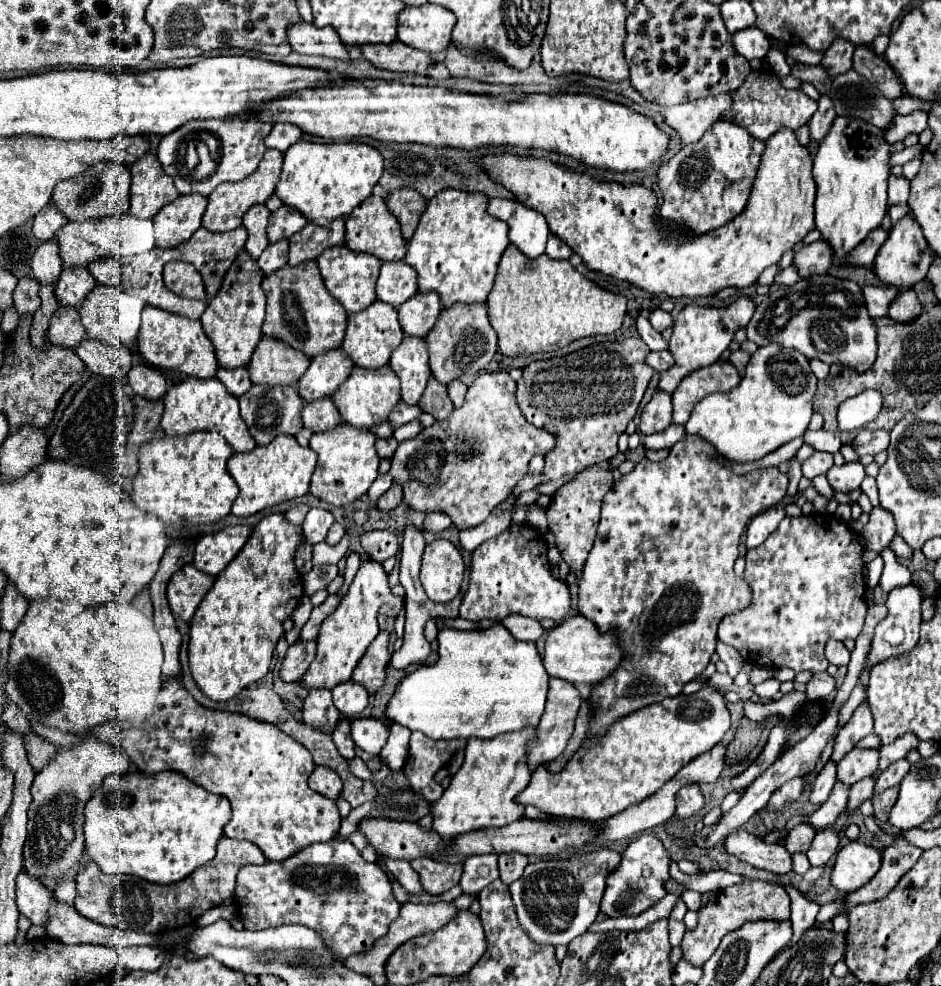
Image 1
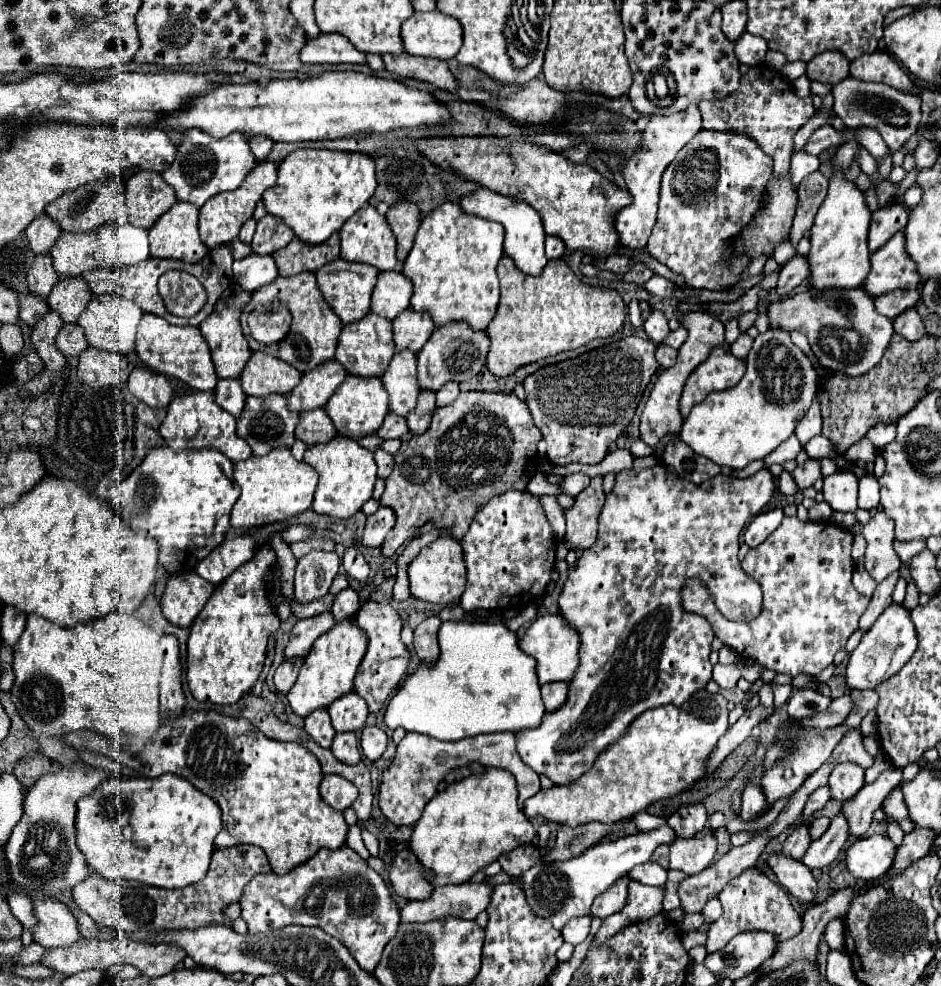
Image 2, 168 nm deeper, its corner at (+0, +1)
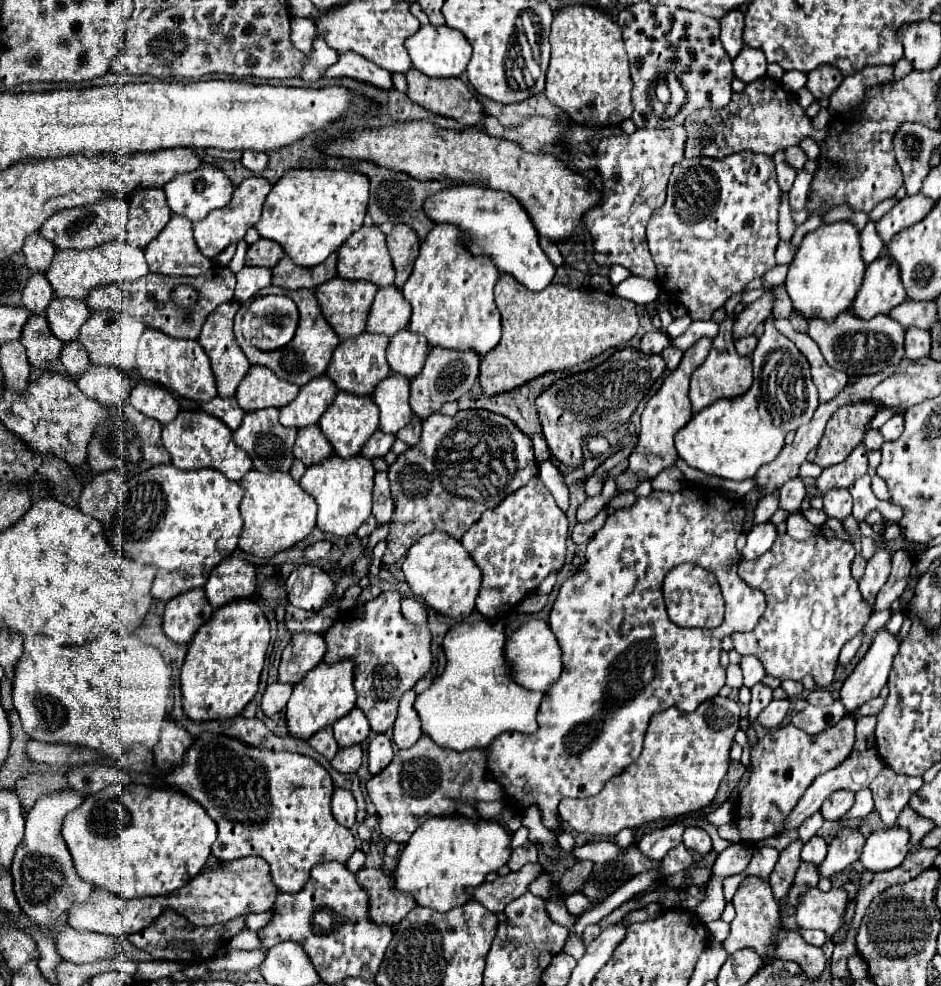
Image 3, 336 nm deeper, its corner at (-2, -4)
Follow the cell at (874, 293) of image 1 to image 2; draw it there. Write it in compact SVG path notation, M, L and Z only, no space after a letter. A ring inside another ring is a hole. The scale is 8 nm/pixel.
M896 289L892 293L884 293L880 297L874 299L874 305L876 305L876 311L884 317L898 317L902 311L914 307L920 299L920 293L916 289L910 289L910 291L904 291L904 289Z

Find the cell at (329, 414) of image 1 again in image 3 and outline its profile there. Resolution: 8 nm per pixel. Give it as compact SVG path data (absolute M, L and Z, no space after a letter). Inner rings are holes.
M306 426L304 430L298 432L296 444L294 444L294 456L304 462L304 466L314 466L320 464L322 460L330 458L334 454L330 442L326 440L324 434L320 434L320 428Z

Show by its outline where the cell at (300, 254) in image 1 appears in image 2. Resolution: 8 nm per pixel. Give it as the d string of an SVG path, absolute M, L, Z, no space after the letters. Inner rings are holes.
M332 233L332 237L328 241L324 241L324 245L302 245L300 239L294 237L294 241L272 253L278 271L282 277L290 277L290 275L298 275L302 271L318 271L324 263L338 259L340 253L340 239L338 233Z

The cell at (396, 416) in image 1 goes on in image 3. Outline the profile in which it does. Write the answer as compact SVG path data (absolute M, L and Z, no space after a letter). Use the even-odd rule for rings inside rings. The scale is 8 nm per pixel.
M378 430L378 432L364 444L364 448L360 450L360 456L368 458L368 460L372 460L372 458L384 458L384 456L390 452L394 440L396 440L396 436L384 434L384 432Z

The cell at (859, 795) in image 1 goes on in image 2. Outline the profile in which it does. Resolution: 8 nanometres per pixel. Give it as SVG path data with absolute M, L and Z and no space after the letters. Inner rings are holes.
M840 811L836 817L832 817L832 823L830 823L828 831L820 839L812 841L812 845L806 851L802 863L810 869L830 865L838 857L846 839L848 839L848 821L846 821L844 813Z

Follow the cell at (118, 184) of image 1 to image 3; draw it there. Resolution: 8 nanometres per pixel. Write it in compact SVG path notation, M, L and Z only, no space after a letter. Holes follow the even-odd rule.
M106 198L92 206L82 208L70 208L56 212L50 216L44 226L40 228L40 234L54 244L56 250L84 250L84 248L96 248L110 240L126 240L126 222L128 222L128 206L126 202L118 198Z

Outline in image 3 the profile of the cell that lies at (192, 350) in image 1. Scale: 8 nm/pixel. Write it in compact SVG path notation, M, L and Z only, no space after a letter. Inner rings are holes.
M146 328L138 342L138 372L144 380L156 382L162 388L172 390L174 394L188 400L208 402L216 396L216 380L210 368L210 360L196 340L168 338L160 330Z

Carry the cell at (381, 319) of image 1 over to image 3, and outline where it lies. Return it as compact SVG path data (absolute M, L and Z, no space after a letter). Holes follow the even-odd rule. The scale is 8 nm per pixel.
M368 332L340 342L338 348L334 350L332 362L328 364L326 376L332 382L336 382L336 388L340 392L350 392L356 396L372 396L378 382L390 374L390 366L386 362L388 342L390 342L390 338L380 336L380 334L368 334Z

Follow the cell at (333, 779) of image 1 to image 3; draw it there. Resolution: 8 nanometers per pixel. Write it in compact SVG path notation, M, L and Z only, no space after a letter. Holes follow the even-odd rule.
M336 788L334 796L332 796L332 814L342 826L352 828L356 822L356 800L354 800L354 796L346 790Z

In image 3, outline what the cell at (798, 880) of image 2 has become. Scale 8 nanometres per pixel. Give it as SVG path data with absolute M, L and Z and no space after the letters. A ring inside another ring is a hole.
M812 888L802 896L802 906L798 906L796 910L798 926L818 928L832 940L844 922L844 910L848 902L850 896L844 888L830 888L828 892Z

